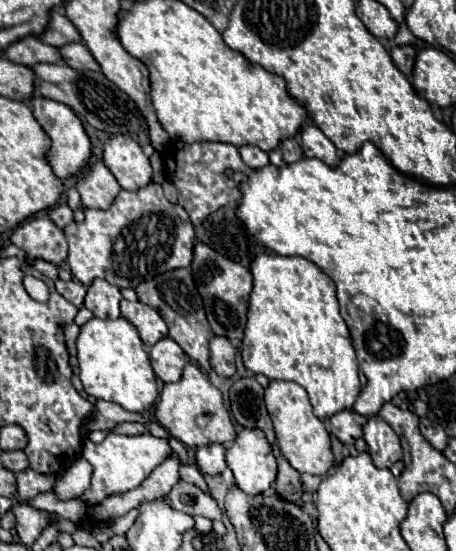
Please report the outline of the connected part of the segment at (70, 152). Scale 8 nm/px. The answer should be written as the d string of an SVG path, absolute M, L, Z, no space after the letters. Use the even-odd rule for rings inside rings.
M38 92L32 94L32 98L28 100L28 104L32 108L34 118L38 120L38 124L44 128L44 132L52 140L50 152L46 154L46 162L50 164L52 172L58 178L68 178L68 176L76 174L88 162L88 158L90 158L90 140L88 140L88 136L84 132L84 126L82 126L80 118L66 104L56 102L56 100L48 100L48 98L44 98Z

